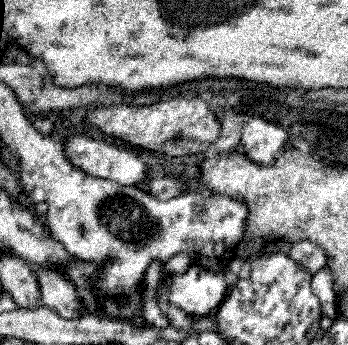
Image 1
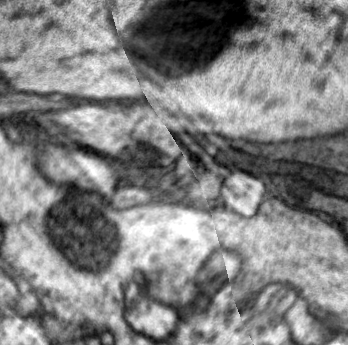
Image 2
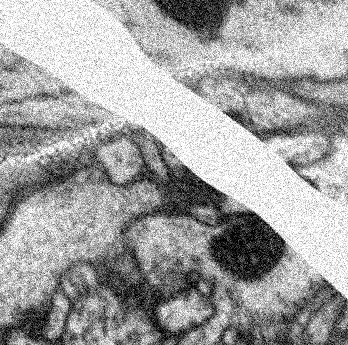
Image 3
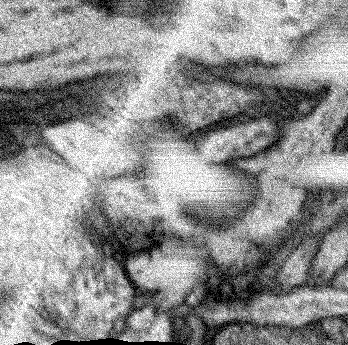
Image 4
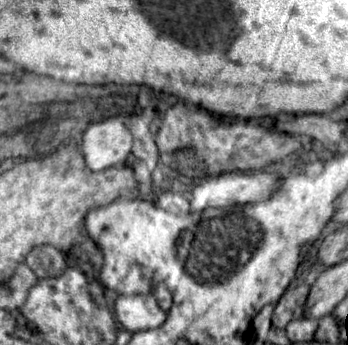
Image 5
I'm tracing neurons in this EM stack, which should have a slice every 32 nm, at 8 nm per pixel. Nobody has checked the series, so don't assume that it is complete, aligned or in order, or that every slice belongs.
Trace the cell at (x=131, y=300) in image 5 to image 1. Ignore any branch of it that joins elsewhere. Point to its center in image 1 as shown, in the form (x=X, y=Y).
(x=197, y=292)

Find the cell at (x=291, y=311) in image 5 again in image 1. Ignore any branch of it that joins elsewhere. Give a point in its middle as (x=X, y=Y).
(x=54, y=293)

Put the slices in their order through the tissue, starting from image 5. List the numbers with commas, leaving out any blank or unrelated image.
5, 2, 3, 4, 1

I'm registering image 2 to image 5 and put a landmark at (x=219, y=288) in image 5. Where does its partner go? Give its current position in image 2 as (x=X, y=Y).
(x=78, y=275)

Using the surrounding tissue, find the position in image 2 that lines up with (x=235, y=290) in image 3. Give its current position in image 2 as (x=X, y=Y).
(x=99, y=284)

